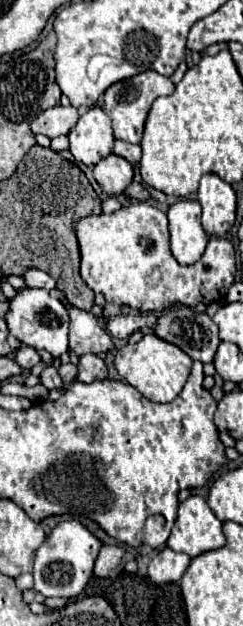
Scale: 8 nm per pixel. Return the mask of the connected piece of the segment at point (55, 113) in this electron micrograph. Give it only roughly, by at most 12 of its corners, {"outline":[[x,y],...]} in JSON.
{"outline":[[57,105],[31,123],[35,135],[49,139],[67,135],[79,113],[75,107]]}

